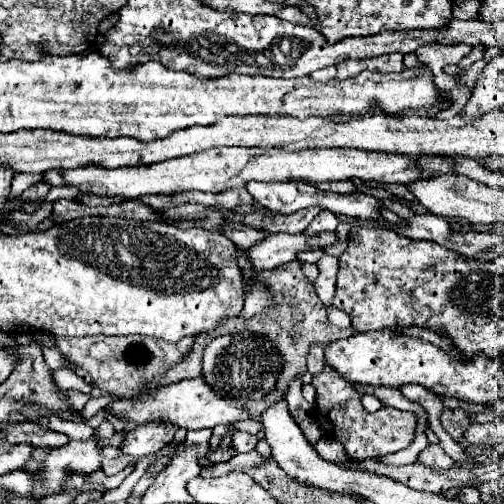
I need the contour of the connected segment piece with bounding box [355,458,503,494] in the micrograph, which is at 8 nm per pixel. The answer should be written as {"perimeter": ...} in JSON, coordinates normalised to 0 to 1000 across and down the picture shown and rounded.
{"perimeter":[[[728,909],[728,913],[708,913],[704,933],[724,933],[732,940],[748,944],[768,944],[792,960],[804,960],[823,972],[839,976],[859,976],[875,980],[891,968],[907,964],[946,964],[950,956],[970,956],[986,952],[994,937],[994,917],[990,921],[966,921],[966,925],[946,925],[938,933],[927,929],[851,929],[835,921],[815,921],[815,925],[764,925],[748,909]]]}

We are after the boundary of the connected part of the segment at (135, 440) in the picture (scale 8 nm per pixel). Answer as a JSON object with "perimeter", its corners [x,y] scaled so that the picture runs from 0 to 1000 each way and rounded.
{"perimeter":[[[288,841],[288,849],[268,849],[248,861],[240,881],[240,901],[276,913],[304,897],[315,897],[343,869],[351,849],[335,849],[335,841]]]}

